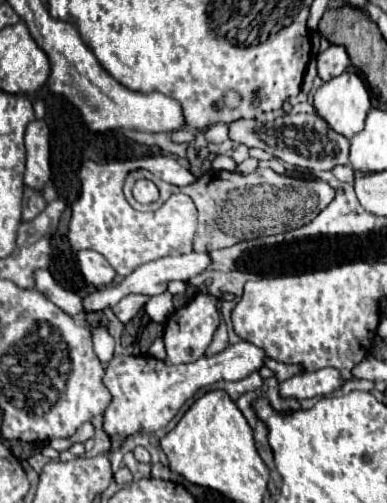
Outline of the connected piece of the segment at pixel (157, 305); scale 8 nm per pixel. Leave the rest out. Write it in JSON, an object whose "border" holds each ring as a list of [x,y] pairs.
{"border":[[[162,292],[154,298],[150,298],[146,304],[146,314],[154,322],[164,322],[172,312],[174,312],[174,306],[172,306],[172,294],[170,292]]]}

